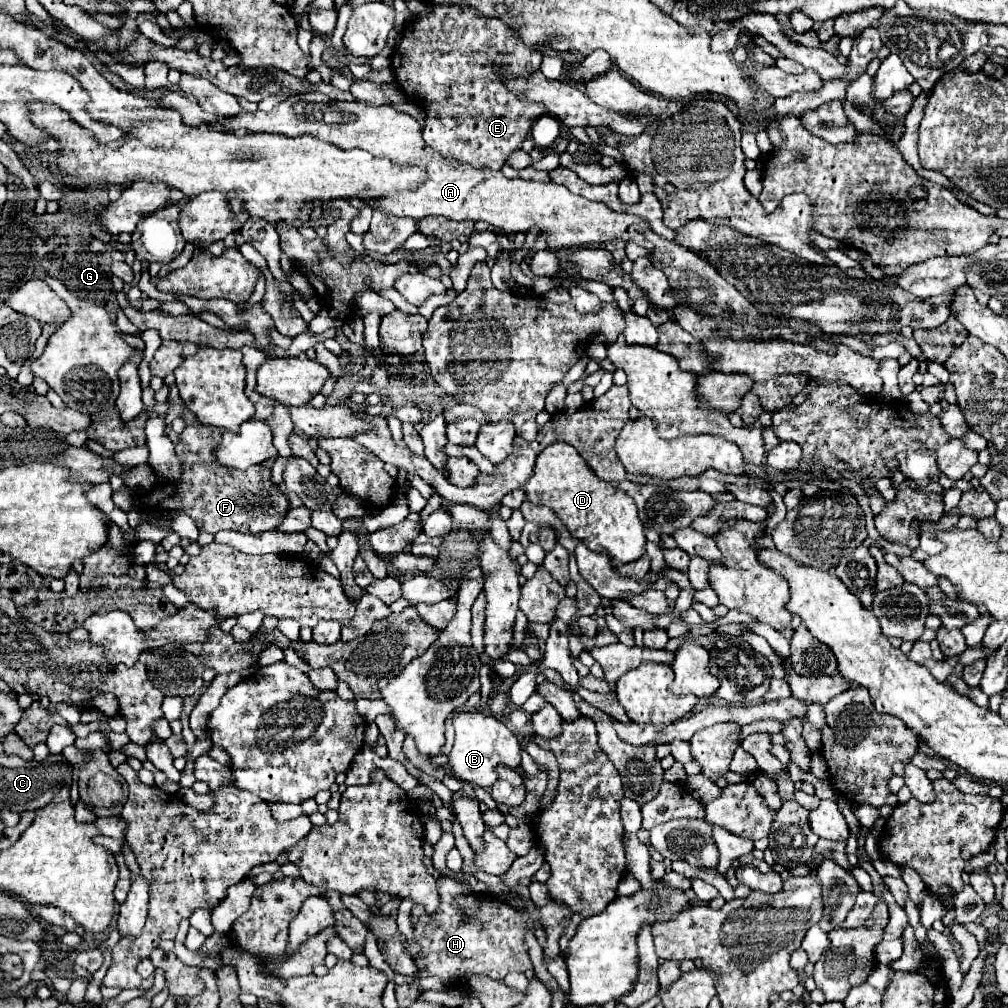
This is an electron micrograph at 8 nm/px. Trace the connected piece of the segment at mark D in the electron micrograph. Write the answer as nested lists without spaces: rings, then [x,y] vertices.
[[[551,444],[537,456],[533,476],[527,482],[527,498],[533,504],[551,508],[563,520],[573,538],[585,542],[593,552],[607,554],[613,566],[635,562],[645,554],[645,528],[633,498],[597,478],[571,444]]]

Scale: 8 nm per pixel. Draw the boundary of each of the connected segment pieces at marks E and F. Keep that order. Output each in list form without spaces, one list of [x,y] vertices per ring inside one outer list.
[[[427,4],[429,6],[429,12],[427,16],[421,16],[421,18],[415,18],[405,30],[403,30],[403,36],[401,36],[401,42],[397,44],[395,52],[393,52],[393,58],[391,58],[391,68],[393,68],[393,76],[395,76],[395,84],[403,90],[407,102],[419,106],[421,110],[427,112],[427,122],[425,122],[425,130],[423,130],[423,140],[433,148],[437,150],[441,156],[445,158],[453,158],[457,162],[465,162],[469,166],[475,166],[475,168],[491,168],[491,170],[501,170],[503,164],[505,164],[505,158],[515,150],[515,148],[521,148],[521,142],[527,138],[527,132],[531,130],[531,126],[537,122],[539,116],[545,114],[545,106],[543,104],[533,104],[533,102],[525,102],[525,98],[519,98],[519,94],[513,94],[511,90],[505,88],[505,76],[531,76],[535,72],[541,70],[541,52],[535,50],[535,48],[529,48],[525,46],[501,20],[497,18],[481,18],[479,14],[473,14],[473,10],[457,10],[457,6],[437,6],[437,4]]]
[[[191,410],[181,414],[185,418],[185,430],[181,434],[175,452],[183,466],[183,474],[175,482],[157,486],[151,490],[141,508],[161,508],[161,510],[185,510],[203,532],[219,532],[219,530],[237,530],[243,534],[257,534],[265,530],[275,530],[279,526],[281,514],[289,510],[287,498],[279,492],[277,484],[269,480],[271,470],[263,466],[251,466],[247,470],[233,470],[229,466],[221,466],[213,458],[213,450],[221,440],[221,428],[205,426],[197,420]]]

